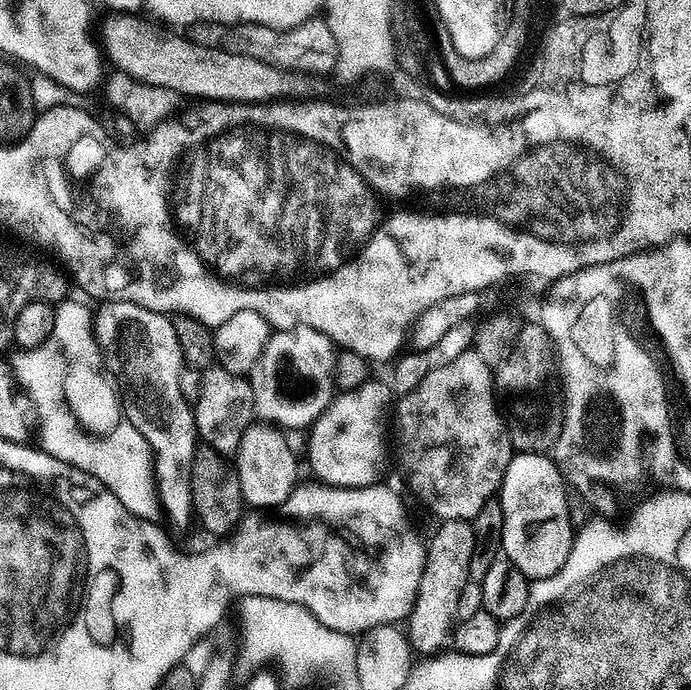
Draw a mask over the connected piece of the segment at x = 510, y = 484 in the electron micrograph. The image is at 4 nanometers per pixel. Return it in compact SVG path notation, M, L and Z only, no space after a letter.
M520 450L513 455L500 483L502 506L502 552L529 581L550 578L566 562L572 549L574 528L568 517L570 505L566 481L551 455Z

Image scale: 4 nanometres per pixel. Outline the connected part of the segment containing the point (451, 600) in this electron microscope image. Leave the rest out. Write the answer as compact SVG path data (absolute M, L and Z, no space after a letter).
M440 520L437 525L436 533L426 540L424 565L421 577L417 580L416 596L412 602L412 608L406 615L408 644L411 651L416 654L418 652L436 654L449 643L458 610L458 594L462 586L469 583L470 554L474 552L476 545L469 521Z

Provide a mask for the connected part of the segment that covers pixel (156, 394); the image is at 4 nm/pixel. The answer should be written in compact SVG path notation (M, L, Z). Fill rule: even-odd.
M117 300L101 303L97 308L100 309L95 309L94 312L96 345L104 358L104 367L118 389L124 417L136 427L138 434L142 434L151 449L155 494L159 507L168 515L168 520L174 527L184 528L194 520L190 466L194 462L198 437L193 405L186 398L182 398L182 390L178 390L178 374L186 367L184 355L178 346L178 334L174 334L171 319L162 312L151 312L137 304Z

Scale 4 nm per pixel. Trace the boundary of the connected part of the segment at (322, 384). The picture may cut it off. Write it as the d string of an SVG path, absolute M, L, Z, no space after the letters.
M281 328L269 335L250 373L256 416L284 430L304 430L332 403L337 345L313 328Z

